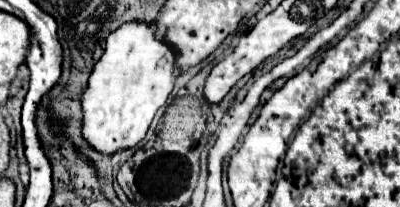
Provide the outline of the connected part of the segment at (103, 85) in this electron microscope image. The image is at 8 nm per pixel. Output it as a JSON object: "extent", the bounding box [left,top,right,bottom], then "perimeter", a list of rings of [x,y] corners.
{"extent":[81,22,177,154],"perimeter":[[[125,22],[107,36],[105,52],[95,64],[89,86],[81,96],[83,136],[95,150],[113,154],[145,138],[155,112],[173,90],[177,78],[175,58],[175,50],[157,36],[153,22]]]}

